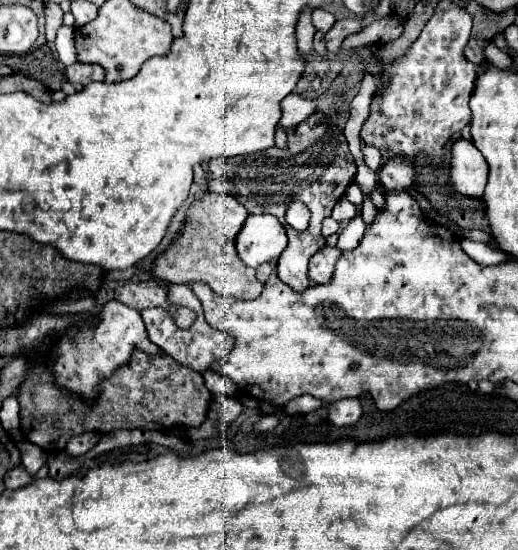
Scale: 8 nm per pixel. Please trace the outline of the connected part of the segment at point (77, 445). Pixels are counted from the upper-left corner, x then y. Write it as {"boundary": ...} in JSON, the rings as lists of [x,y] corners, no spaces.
{"boundary":[[[92,433],[91,438],[76,438],[72,437],[67,443],[67,452],[71,456],[83,456],[87,450],[91,450],[95,444],[99,441],[99,433]]]}

